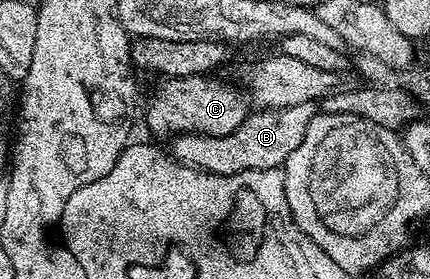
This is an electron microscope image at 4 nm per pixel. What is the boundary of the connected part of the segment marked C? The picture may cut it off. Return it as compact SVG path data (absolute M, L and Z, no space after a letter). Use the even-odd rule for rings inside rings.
M211 76L170 77L161 80L156 94L148 101L144 121L156 137L171 139L181 133L197 133L201 137L230 135L247 119L250 102L239 88L227 85L224 81L211 81Z

